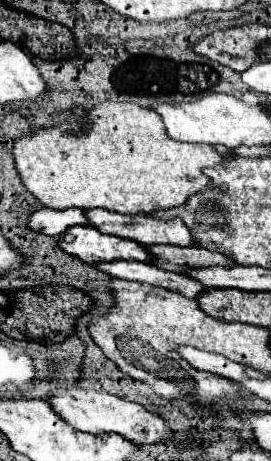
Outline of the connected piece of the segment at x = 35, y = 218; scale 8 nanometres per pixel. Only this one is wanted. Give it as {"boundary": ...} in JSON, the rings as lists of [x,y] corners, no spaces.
{"boundary":[[[39,208],[29,216],[27,228],[45,236],[59,236],[65,232],[65,228],[73,224],[89,224],[85,222],[83,210],[77,208],[65,208],[65,210],[53,210],[53,208]]]}

